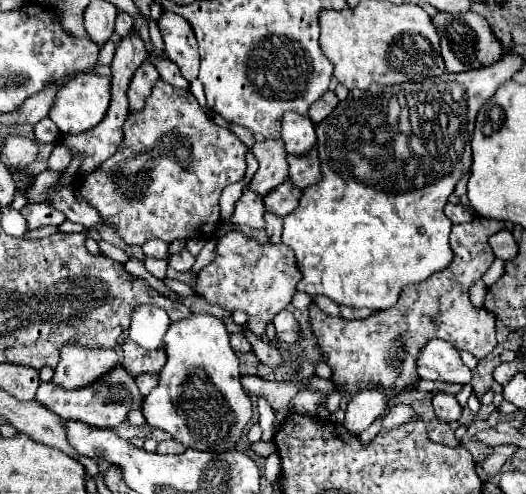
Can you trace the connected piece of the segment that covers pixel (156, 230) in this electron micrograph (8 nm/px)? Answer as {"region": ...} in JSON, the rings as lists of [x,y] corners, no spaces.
{"region":[[[158,79],[146,107],[128,115],[120,149],[88,175],[78,191],[130,245],[142,245],[154,237],[166,243],[172,243],[174,239],[206,239],[214,235],[220,223],[218,199],[222,189],[242,181],[246,175],[246,151],[248,147],[236,135],[216,125],[214,119],[200,109],[188,89],[177,90]]]}

